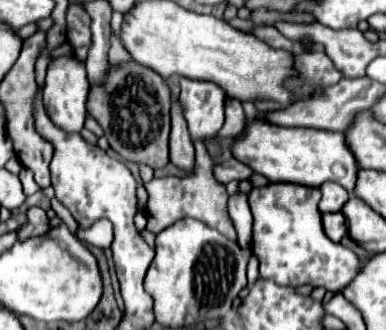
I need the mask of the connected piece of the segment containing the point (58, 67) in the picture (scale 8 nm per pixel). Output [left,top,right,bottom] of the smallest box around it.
[42,56,90,132]

